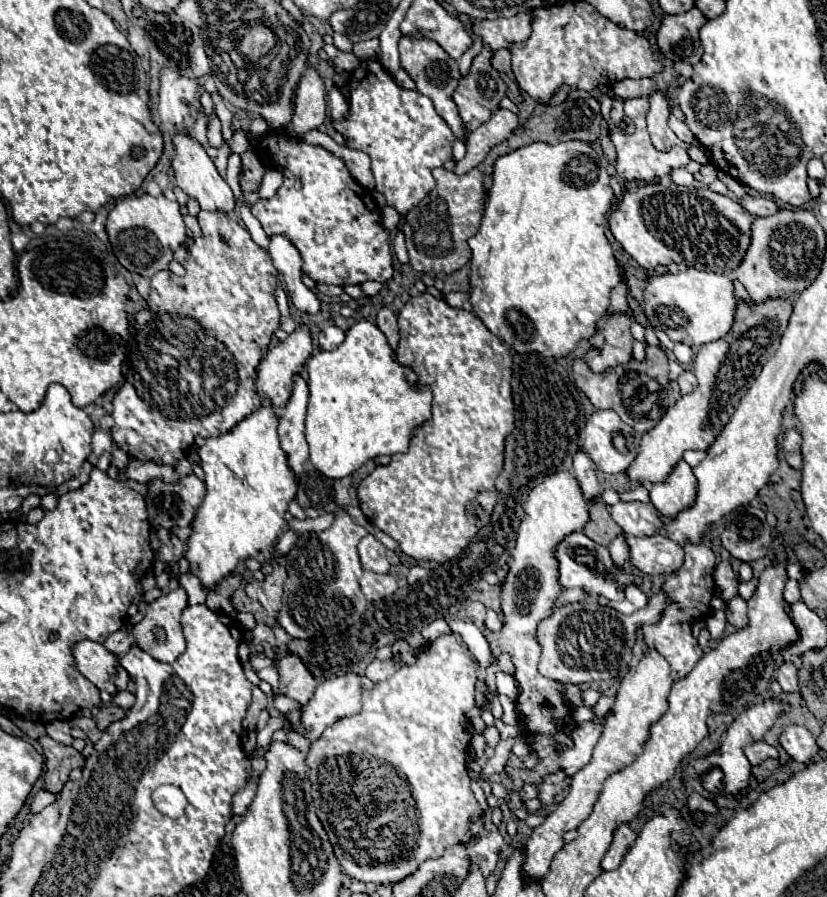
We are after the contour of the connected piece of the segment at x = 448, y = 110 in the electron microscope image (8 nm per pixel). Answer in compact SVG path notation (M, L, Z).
M402 37L398 43L400 49L400 63L402 69L412 77L412 81L416 83L416 91L430 97L434 101L434 107L438 111L438 115L448 123L448 127L452 129L452 133L456 135L456 139L466 141L468 131L464 127L464 121L458 113L458 105L452 101L452 93L460 81L460 69L456 59L452 59L436 41L430 39L414 39L414 37Z

